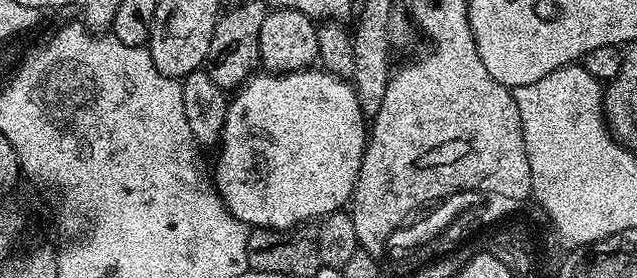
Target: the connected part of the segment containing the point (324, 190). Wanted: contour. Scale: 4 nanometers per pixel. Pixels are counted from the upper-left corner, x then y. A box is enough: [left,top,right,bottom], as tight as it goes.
[215,69,367,231]

